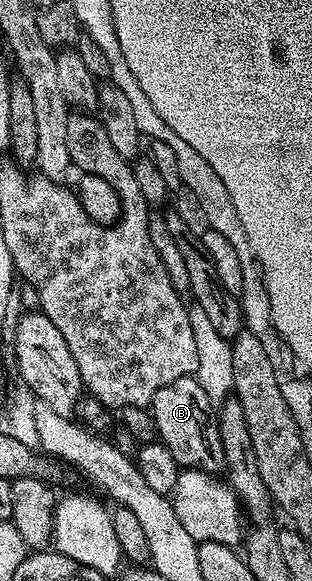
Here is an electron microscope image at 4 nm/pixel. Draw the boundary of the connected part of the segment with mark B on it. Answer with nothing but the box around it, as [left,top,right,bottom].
[152,376,226,474]

